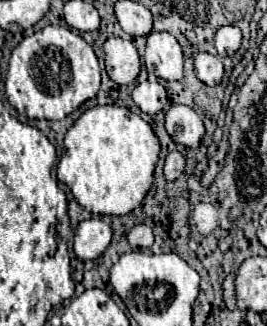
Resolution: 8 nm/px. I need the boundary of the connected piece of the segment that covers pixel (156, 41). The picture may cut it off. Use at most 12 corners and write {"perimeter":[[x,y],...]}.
{"perimeter":[[150,33],[144,65],[180,81],[184,55],[170,33]]}

